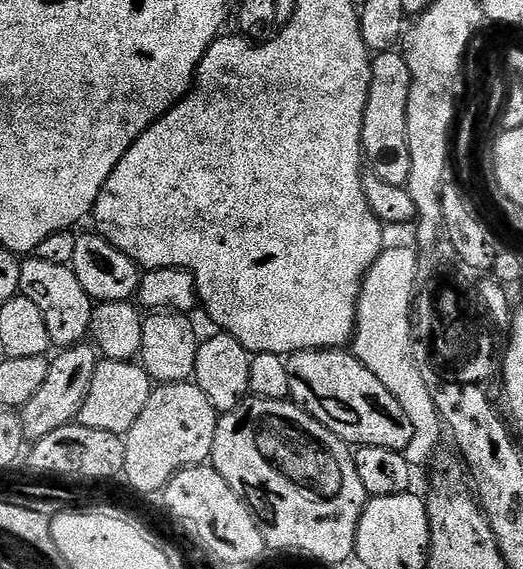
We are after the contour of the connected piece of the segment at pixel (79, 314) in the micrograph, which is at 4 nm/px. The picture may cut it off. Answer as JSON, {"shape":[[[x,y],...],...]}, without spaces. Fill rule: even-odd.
{"shape":[[[37,257],[22,259],[20,269],[20,293],[28,297],[28,301],[36,304],[44,317],[44,325],[48,325],[48,337],[55,348],[75,347],[89,336],[92,313],[96,306],[93,299],[84,293],[80,280],[71,267],[55,265],[52,261],[44,261]]]}

